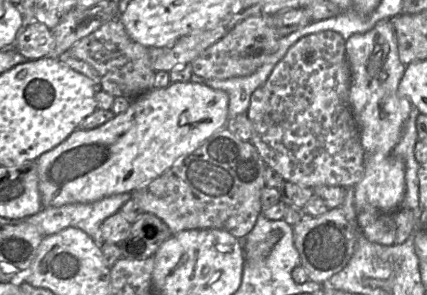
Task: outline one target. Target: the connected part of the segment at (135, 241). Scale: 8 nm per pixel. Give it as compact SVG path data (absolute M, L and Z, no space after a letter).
M143 213L132 224L129 236L119 244L122 258L147 259L153 256L171 235L164 221L153 214Z

